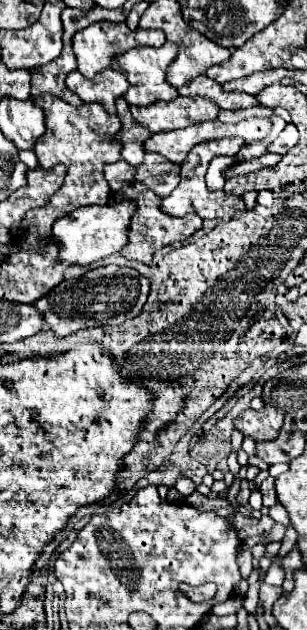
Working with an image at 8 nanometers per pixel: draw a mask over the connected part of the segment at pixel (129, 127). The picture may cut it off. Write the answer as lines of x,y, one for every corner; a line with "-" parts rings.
117,98
117,110
119,110
119,118
123,122
123,130
119,134
119,140
123,142
121,156
131,166
139,166
145,156
143,144
151,138
151,134
149,134
149,130
145,130
145,126
141,126
139,122
137,124
133,122
133,116
129,112
129,104
125,102
125,98

